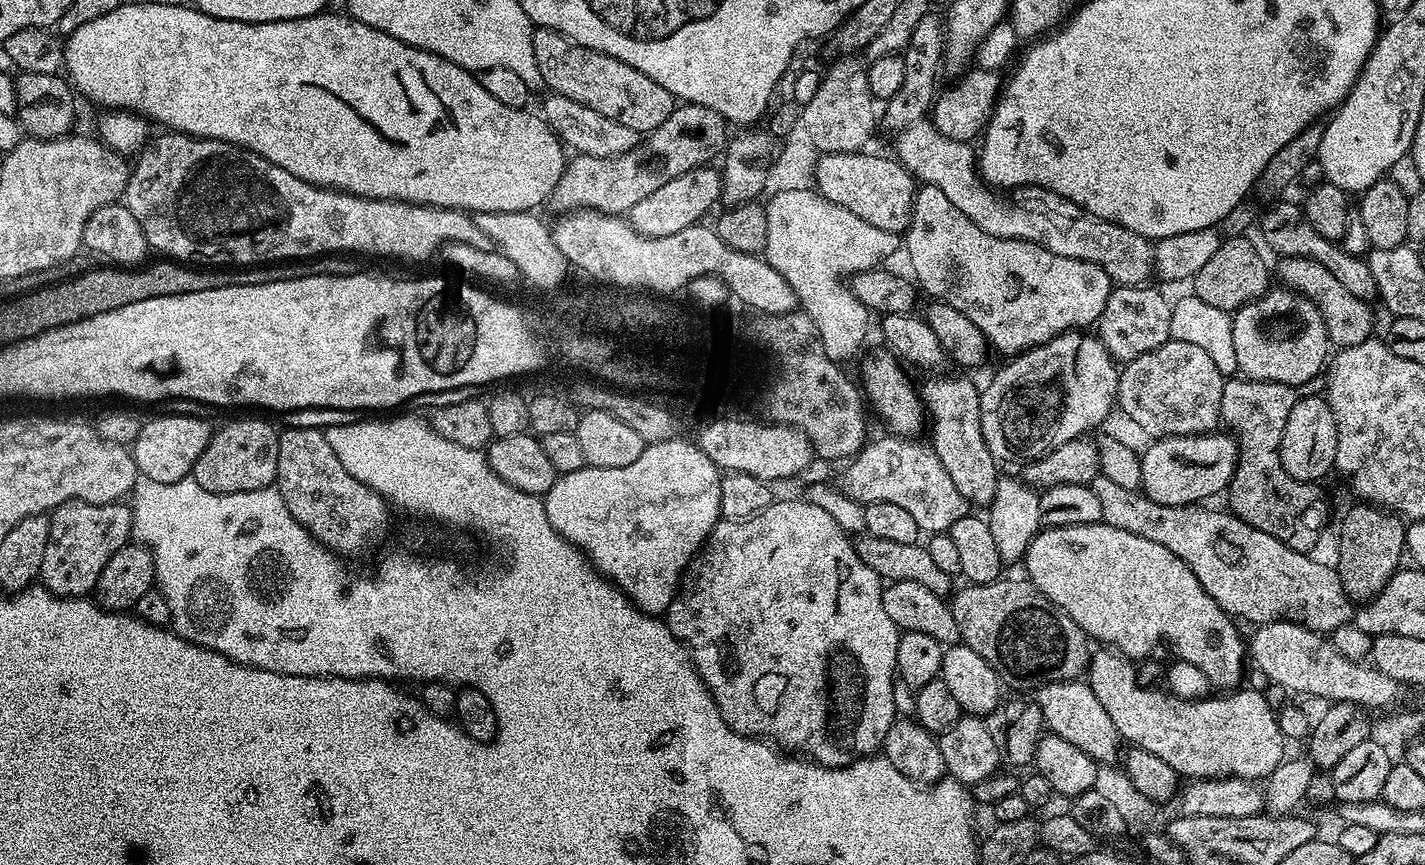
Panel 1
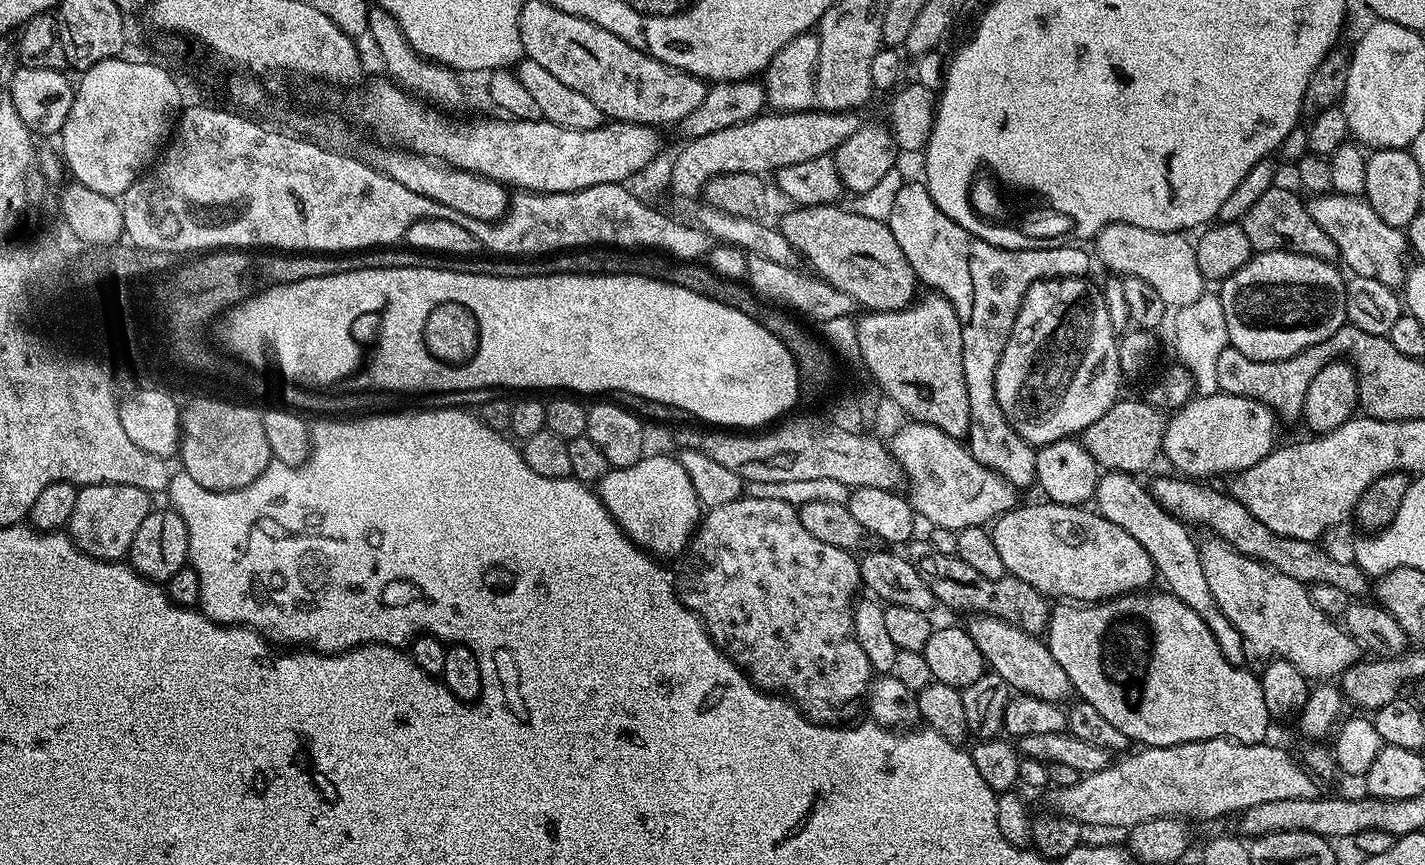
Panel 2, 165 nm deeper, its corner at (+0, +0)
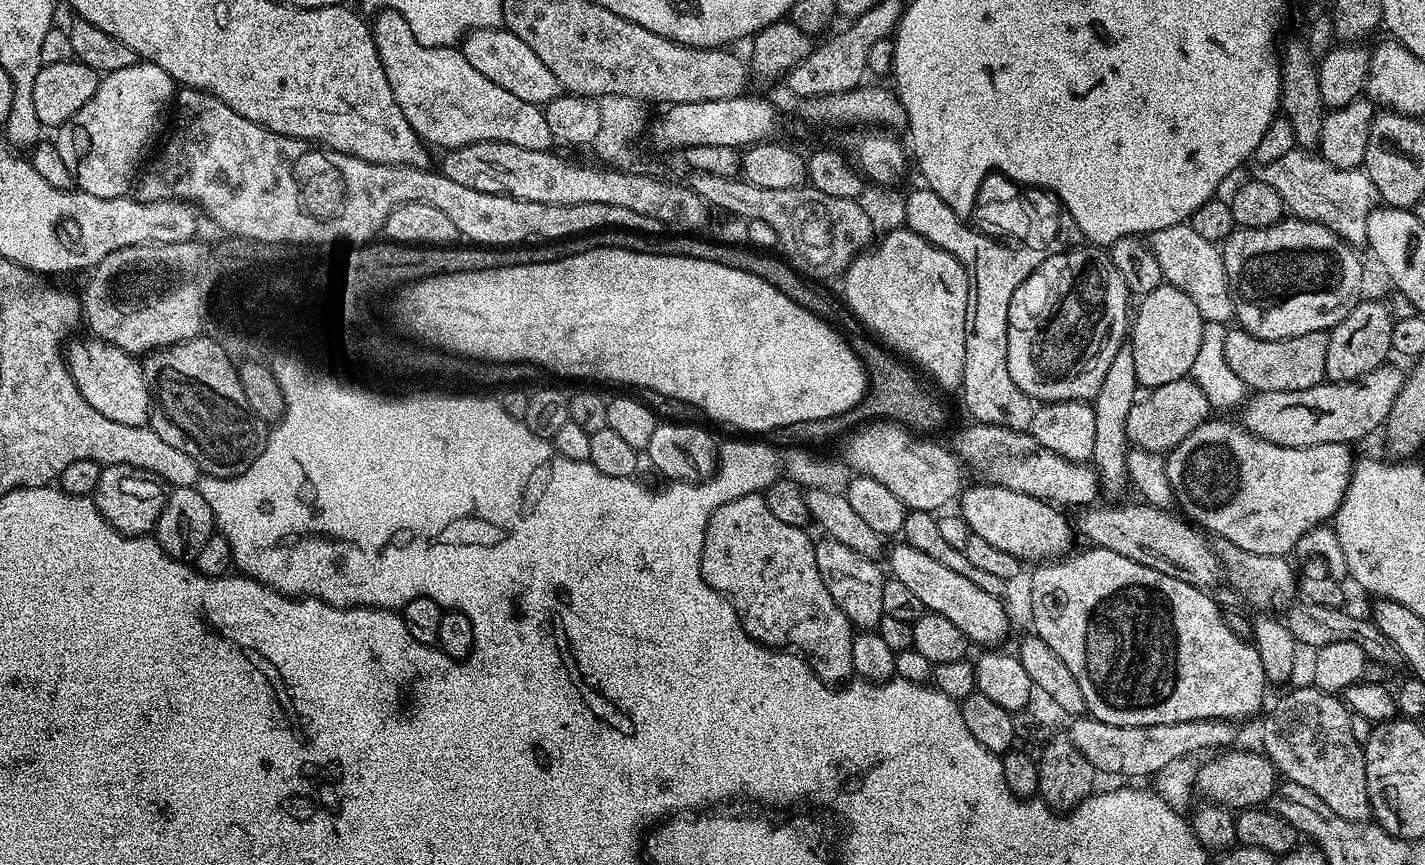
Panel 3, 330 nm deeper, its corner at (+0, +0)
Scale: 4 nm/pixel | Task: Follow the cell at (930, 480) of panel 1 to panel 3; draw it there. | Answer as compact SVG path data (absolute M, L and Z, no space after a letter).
M975 422L969 425L950 441L950 447L971 471L973 468L980 475L983 483L1006 486L1018 490L1018 494L1030 494L1030 498L1047 500L1057 506L1092 506L1101 498L1100 479L1091 463L1075 464L1054 454L1054 450L1046 450L1042 442L1032 437L1031 431L1019 432L1006 426Z

